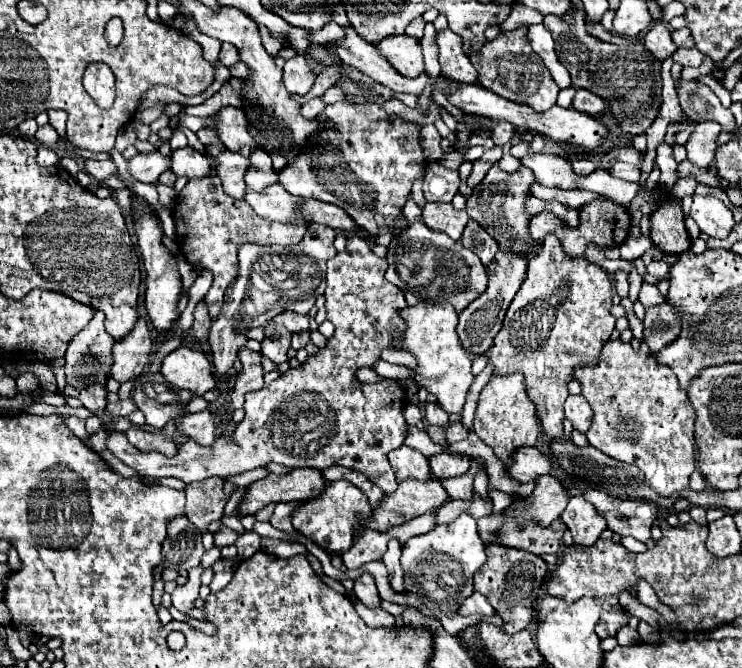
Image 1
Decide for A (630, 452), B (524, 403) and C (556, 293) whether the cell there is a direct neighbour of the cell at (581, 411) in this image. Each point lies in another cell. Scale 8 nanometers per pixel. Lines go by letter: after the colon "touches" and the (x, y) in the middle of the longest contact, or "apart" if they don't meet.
A: touches (592, 411)
B: apart
C: touches (563, 406)

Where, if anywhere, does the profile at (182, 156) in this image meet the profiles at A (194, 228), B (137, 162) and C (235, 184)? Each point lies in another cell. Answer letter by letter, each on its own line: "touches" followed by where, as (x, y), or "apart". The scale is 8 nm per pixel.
A: touches (201, 178)
B: touches (171, 161)
C: touches (212, 165)

